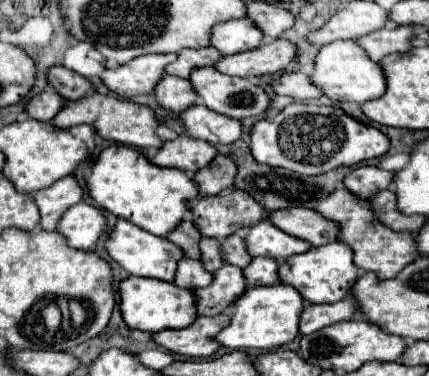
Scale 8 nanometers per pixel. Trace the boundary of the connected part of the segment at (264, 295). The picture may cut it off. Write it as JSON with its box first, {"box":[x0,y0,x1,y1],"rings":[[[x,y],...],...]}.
{"box":[214,283,304,349],"rings":[[[280,283],[268,287],[250,287],[236,301],[230,323],[214,335],[214,341],[226,349],[276,349],[290,343],[298,335],[298,319],[304,309],[304,299]]]}

